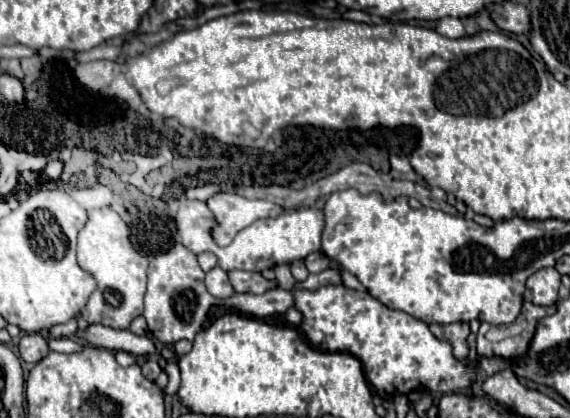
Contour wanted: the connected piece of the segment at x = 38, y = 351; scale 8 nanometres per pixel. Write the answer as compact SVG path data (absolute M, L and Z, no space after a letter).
M24 334L20 338L20 358L28 364L36 364L40 362L50 350L48 350L48 344L46 340L40 336L40 334Z

